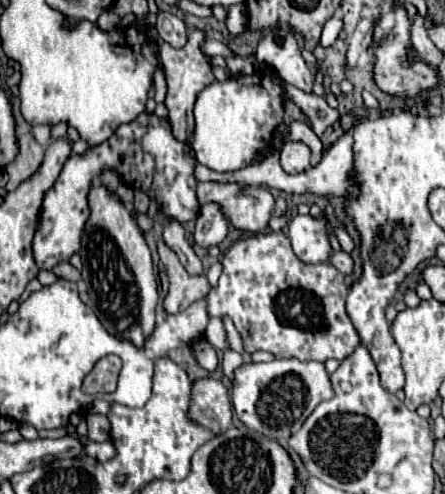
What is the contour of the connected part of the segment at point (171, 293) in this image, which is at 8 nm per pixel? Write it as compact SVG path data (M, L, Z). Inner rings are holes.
M158 242L158 252L160 252L162 264L166 266L166 274L170 280L170 288L164 298L166 314L182 312L192 302L204 298L210 292L210 284L206 276L190 276L180 264L178 256L164 242Z

